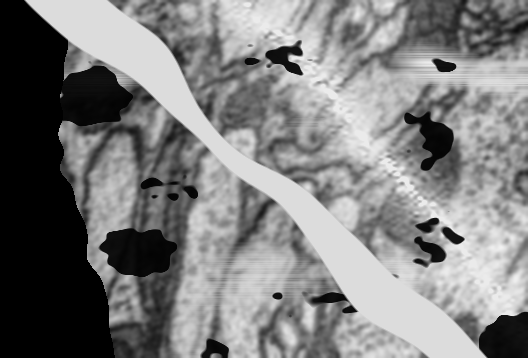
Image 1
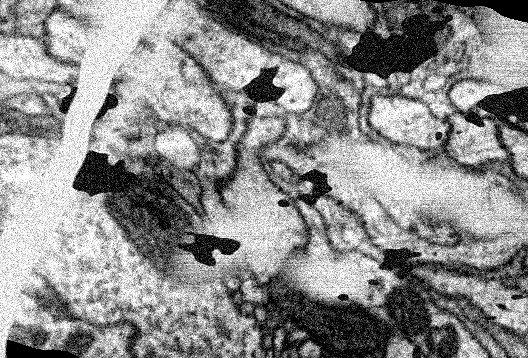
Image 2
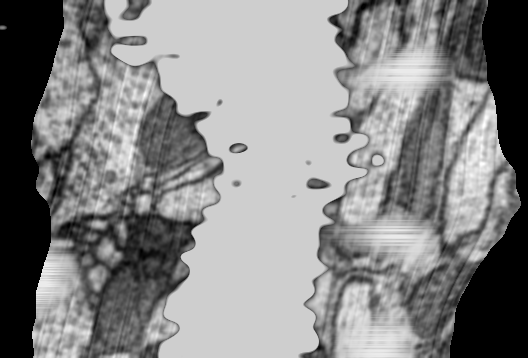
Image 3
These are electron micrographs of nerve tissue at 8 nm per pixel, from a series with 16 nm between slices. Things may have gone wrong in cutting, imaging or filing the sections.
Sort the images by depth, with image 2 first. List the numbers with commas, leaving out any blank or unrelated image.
2, 1, 3

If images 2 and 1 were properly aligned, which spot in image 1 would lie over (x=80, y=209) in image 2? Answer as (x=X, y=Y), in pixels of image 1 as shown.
(x=446, y=277)

